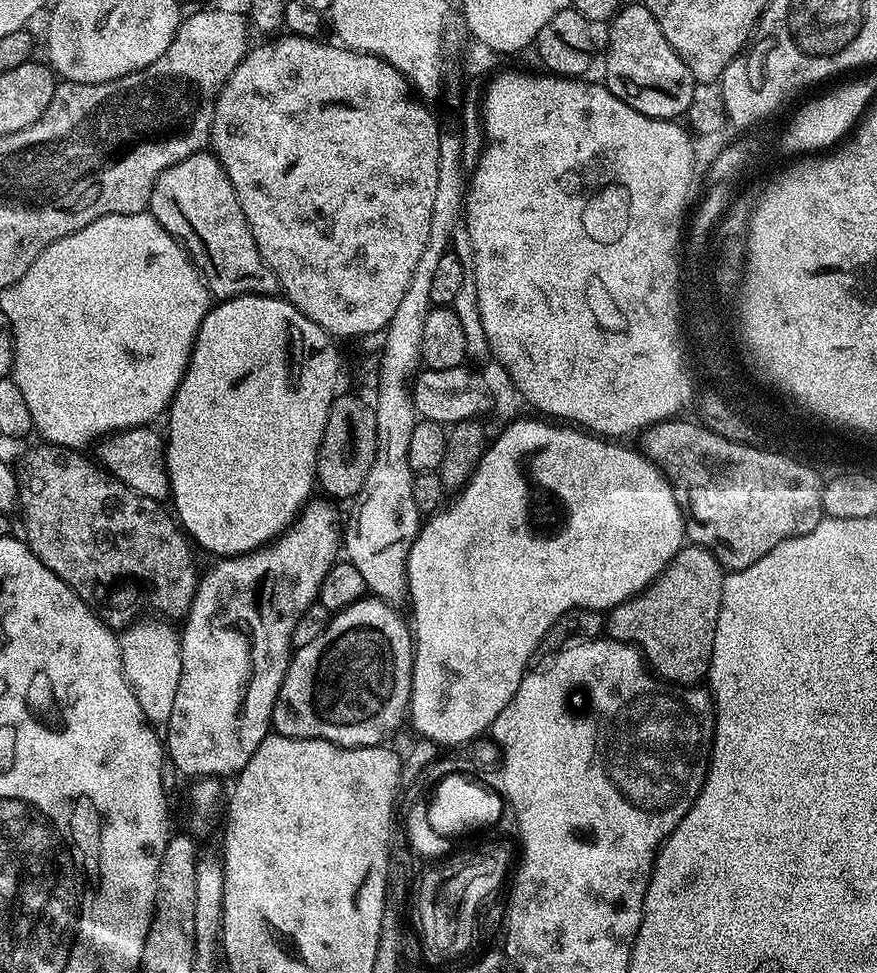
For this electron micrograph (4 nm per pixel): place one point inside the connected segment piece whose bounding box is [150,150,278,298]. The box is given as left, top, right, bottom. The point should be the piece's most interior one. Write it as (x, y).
(193, 200)

